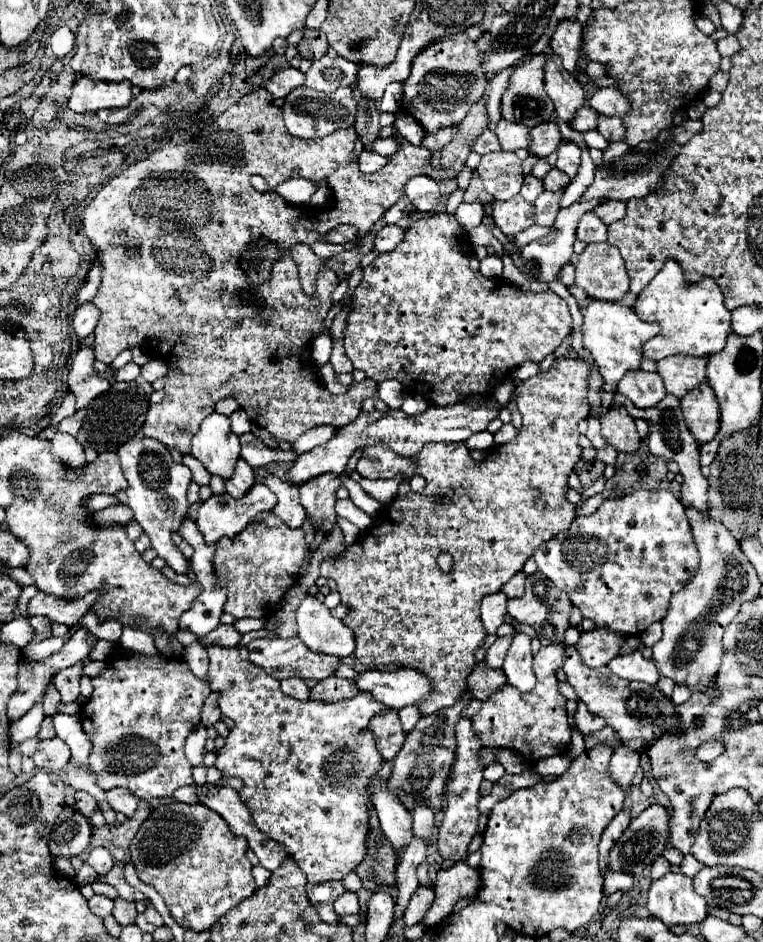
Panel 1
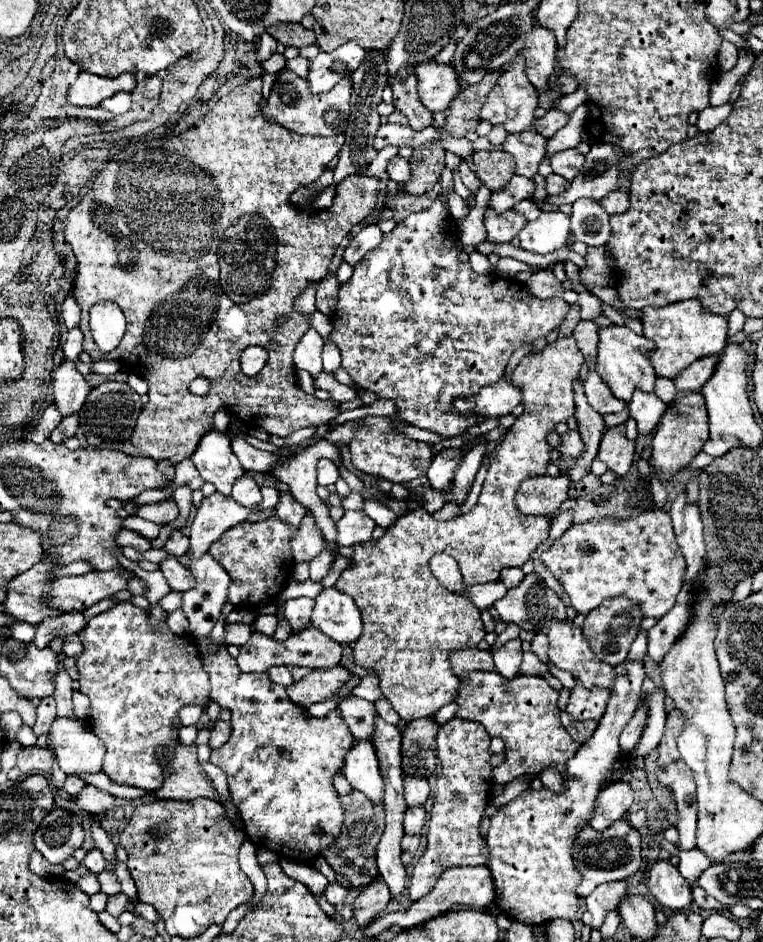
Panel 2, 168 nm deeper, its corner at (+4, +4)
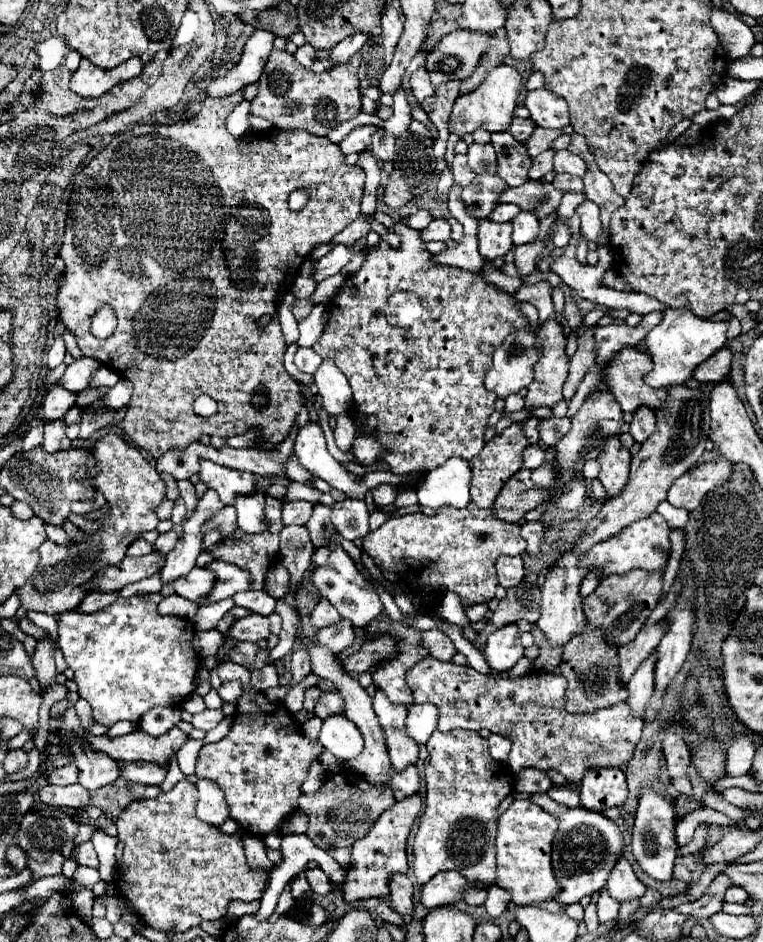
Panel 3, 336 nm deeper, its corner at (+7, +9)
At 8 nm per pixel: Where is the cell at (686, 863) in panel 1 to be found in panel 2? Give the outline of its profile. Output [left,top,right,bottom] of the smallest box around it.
[678,848,712,882]

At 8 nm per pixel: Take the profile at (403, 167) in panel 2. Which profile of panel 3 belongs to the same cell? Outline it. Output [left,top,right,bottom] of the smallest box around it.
[371,129,395,161]

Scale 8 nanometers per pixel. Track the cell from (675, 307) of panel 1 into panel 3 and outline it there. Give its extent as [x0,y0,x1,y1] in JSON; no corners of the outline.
[645,307,727,389]

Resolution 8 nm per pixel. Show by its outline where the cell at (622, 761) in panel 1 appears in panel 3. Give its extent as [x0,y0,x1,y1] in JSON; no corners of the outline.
[627,651,657,717]

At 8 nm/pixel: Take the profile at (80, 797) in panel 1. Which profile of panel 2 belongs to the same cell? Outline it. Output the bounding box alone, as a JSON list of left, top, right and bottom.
[64,776,86,796]

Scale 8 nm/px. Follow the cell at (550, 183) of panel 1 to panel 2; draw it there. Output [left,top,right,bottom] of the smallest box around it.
[546,174,570,196]

